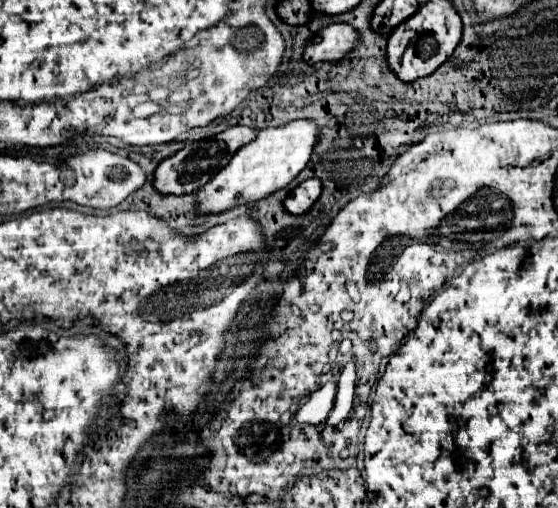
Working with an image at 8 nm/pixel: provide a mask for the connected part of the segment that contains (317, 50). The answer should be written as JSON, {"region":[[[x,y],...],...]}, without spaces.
{"region":[[[332,23],[324,29],[320,29],[310,43],[304,49],[304,61],[306,63],[318,63],[318,61],[330,61],[338,63],[342,61],[360,41],[360,33],[346,23]]]}

